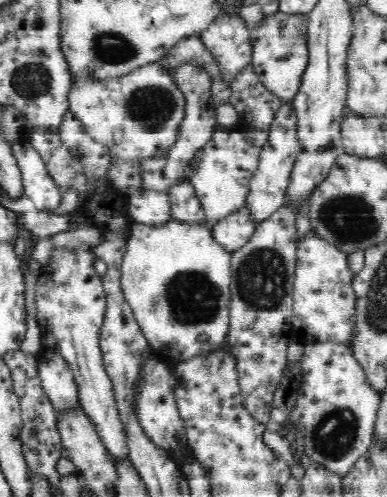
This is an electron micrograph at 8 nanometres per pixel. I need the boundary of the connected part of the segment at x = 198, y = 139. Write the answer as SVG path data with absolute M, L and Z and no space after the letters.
M181 63L171 72L174 73L174 80L185 95L185 118L179 130L178 141L175 142L173 148L165 156L154 157L153 160L147 160L142 165L142 188L145 190L168 192L172 184L184 174L185 167L192 162L196 151L211 140L213 132L219 127L214 98L211 97L211 85L214 84L214 78L210 73L194 63Z

